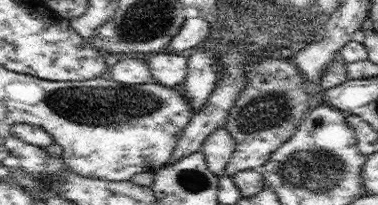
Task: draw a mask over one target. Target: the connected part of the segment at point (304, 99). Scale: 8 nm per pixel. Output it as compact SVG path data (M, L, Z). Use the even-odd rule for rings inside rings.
M258 57L257 65L249 67L247 89L239 96L237 103L232 107L230 117L226 123L231 135L237 139L239 146L229 162L227 174L235 177L236 173L246 169L261 169L269 163L272 155L285 146L300 129L300 125L305 121L312 107L312 95L306 86L305 73L296 64L285 59L275 59L275 57Z

